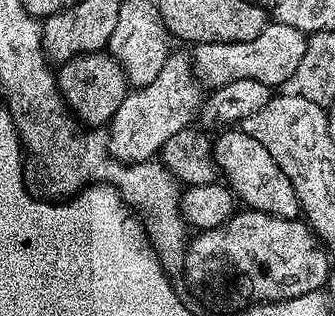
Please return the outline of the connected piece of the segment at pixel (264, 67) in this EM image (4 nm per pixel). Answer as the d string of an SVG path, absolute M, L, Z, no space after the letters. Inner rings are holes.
M286 22L268 23L257 38L249 42L217 42L194 45L190 53L191 70L204 89L214 90L241 78L253 78L272 86L283 84L294 77L297 66L307 49L307 36Z

